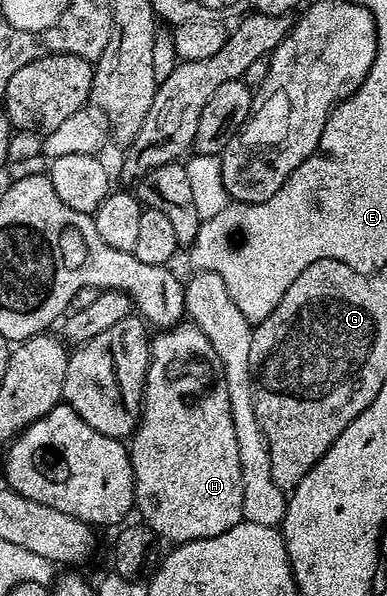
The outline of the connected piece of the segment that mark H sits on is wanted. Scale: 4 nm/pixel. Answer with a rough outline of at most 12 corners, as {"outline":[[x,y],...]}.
{"outline":[[152,339],[136,509],[173,544],[245,516],[225,369]]}

